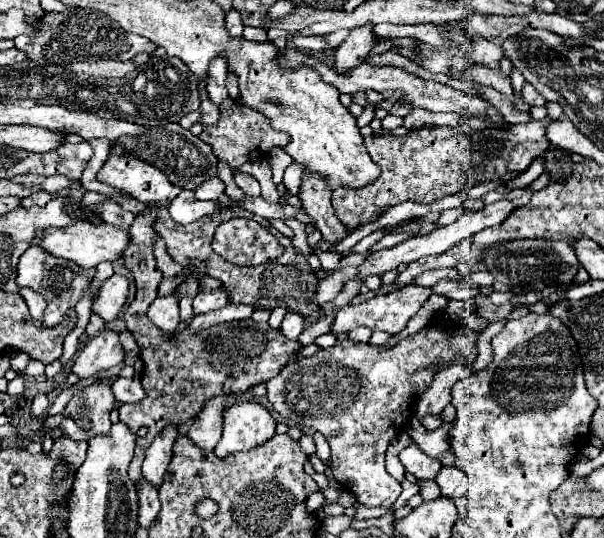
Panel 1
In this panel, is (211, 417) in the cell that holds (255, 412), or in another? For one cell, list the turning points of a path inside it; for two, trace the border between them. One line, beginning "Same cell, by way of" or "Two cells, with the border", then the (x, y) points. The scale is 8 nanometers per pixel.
Two cells, with the border (213, 450), (217, 446), (217, 443), (219, 442), (220, 434), (222, 434), (222, 420), (224, 410)

